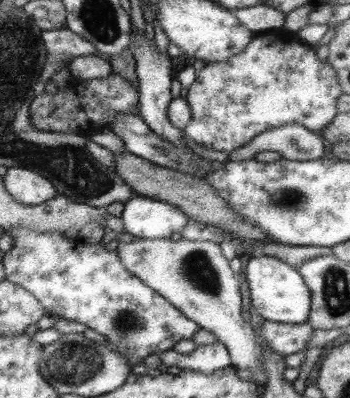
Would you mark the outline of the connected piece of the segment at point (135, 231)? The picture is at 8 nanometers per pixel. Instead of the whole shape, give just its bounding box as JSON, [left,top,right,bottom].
[120,194,189,240]

